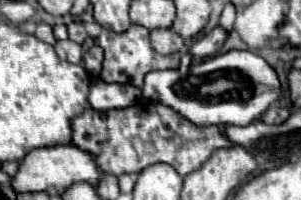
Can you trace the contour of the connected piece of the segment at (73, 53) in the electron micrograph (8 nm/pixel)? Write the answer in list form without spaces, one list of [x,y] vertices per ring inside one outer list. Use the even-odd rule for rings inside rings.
[[[58,40],[54,50],[66,62],[72,62],[72,64],[80,64],[82,62],[82,46],[72,42],[72,40]]]

